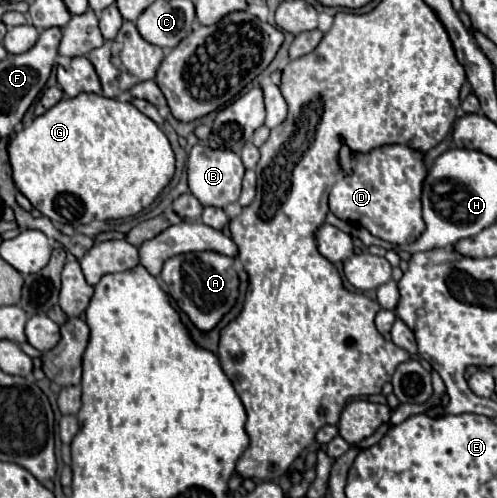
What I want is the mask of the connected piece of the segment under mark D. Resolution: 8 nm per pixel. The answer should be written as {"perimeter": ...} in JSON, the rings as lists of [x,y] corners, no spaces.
{"perimeter":[[[385,145],[379,149],[373,149],[371,153],[355,155],[357,165],[353,169],[353,175],[345,175],[343,181],[339,181],[335,187],[331,187],[329,193],[329,207],[331,211],[351,223],[359,223],[367,231],[371,231],[375,237],[395,245],[411,245],[421,237],[425,231],[425,221],[421,217],[421,183],[425,179],[425,165],[423,165],[423,153],[413,151],[407,145]]]}

